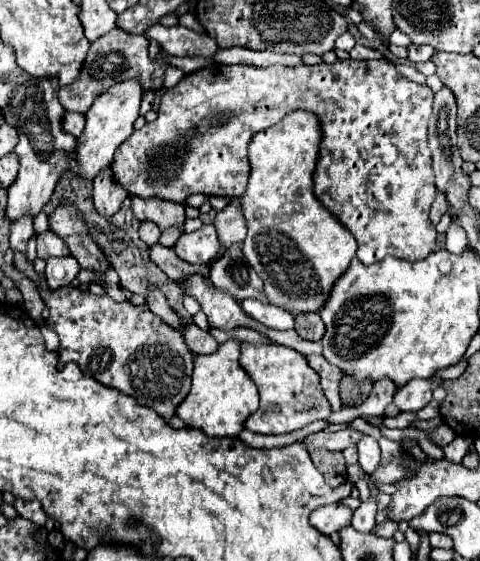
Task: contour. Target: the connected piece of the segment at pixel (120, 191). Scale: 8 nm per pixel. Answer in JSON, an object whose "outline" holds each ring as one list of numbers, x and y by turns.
{"outline":[[111,168,101,170,101,174,93,180,93,184,95,184,93,204,99,214,113,216,121,208,123,200,129,196,127,190,111,176]]}

